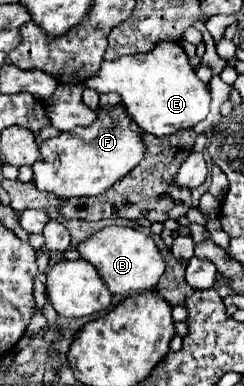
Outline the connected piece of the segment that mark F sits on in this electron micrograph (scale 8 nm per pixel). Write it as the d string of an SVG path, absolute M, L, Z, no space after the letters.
M122 104L98 108L96 114L92 126L78 126L40 144L42 160L32 166L34 184L40 190L64 200L74 196L98 196L124 178L144 158L142 130L134 124Z

